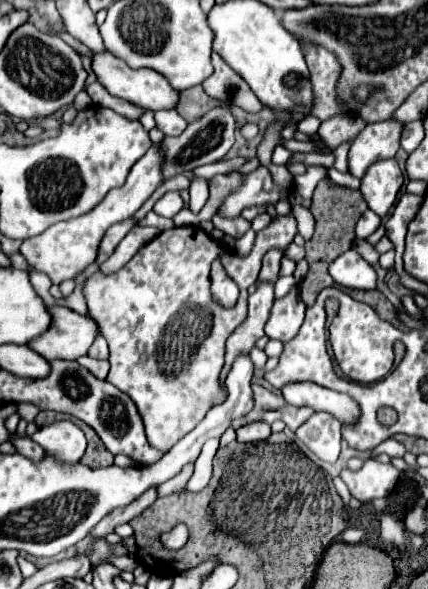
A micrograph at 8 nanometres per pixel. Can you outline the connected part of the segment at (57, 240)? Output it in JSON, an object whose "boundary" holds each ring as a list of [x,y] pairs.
{"boundary":[[[151,147],[133,167],[131,173],[125,181],[123,187],[111,189],[105,199],[101,201],[101,205],[97,205],[97,209],[93,209],[93,213],[85,215],[85,217],[77,217],[77,219],[69,219],[69,221],[59,221],[55,225],[51,225],[45,233],[33,237],[33,239],[25,239],[21,245],[21,255],[27,259],[27,263],[31,267],[35,267],[37,271],[43,271],[45,275],[49,275],[49,279],[59,285],[65,279],[75,279],[77,273],[81,273],[87,265],[91,265],[97,257],[97,245],[103,237],[103,233],[115,225],[121,223],[125,219],[129,219],[149,197],[151,193],[157,189],[157,185],[161,185],[163,181],[163,173],[161,167],[165,163],[165,153],[157,147]]]}

